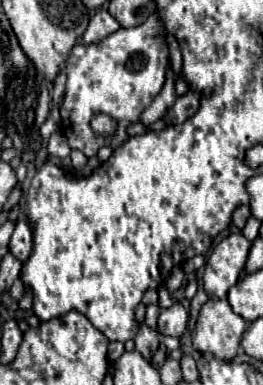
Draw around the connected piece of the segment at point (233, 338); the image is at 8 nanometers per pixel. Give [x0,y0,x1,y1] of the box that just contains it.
[192,300,246,360]

